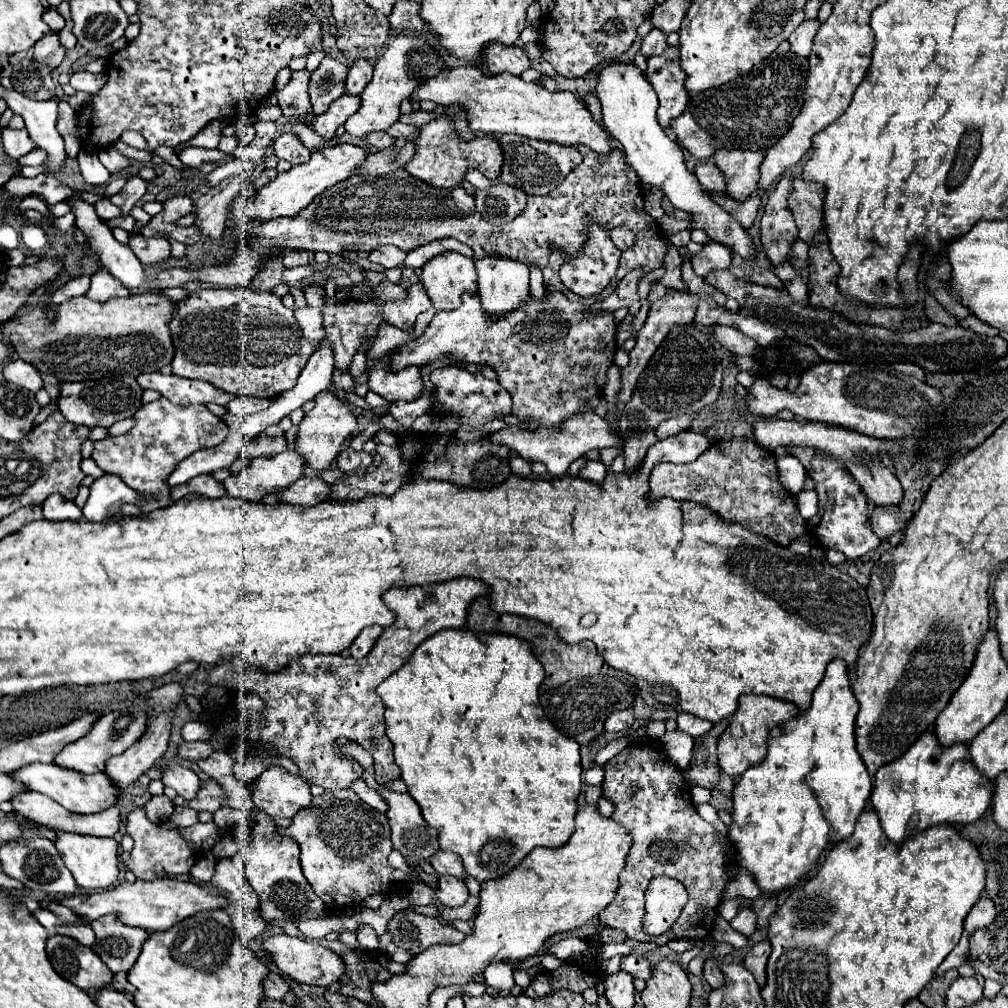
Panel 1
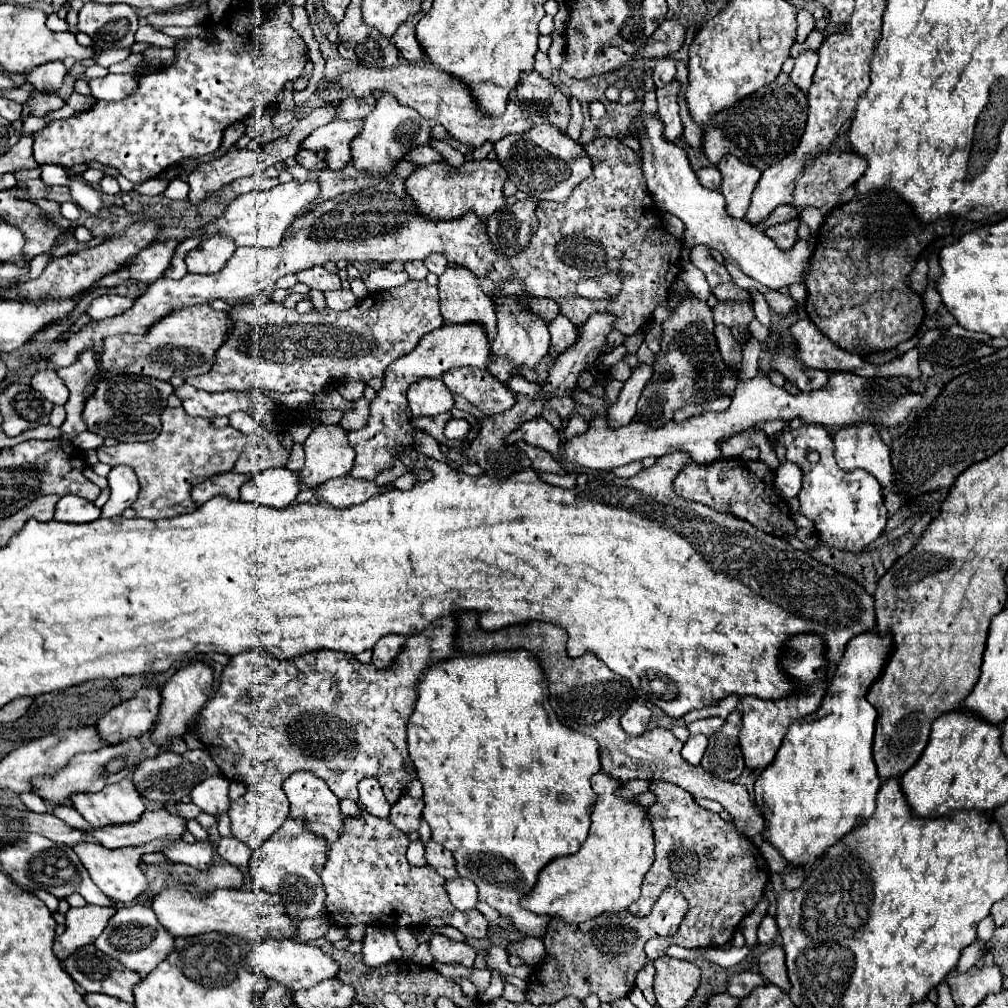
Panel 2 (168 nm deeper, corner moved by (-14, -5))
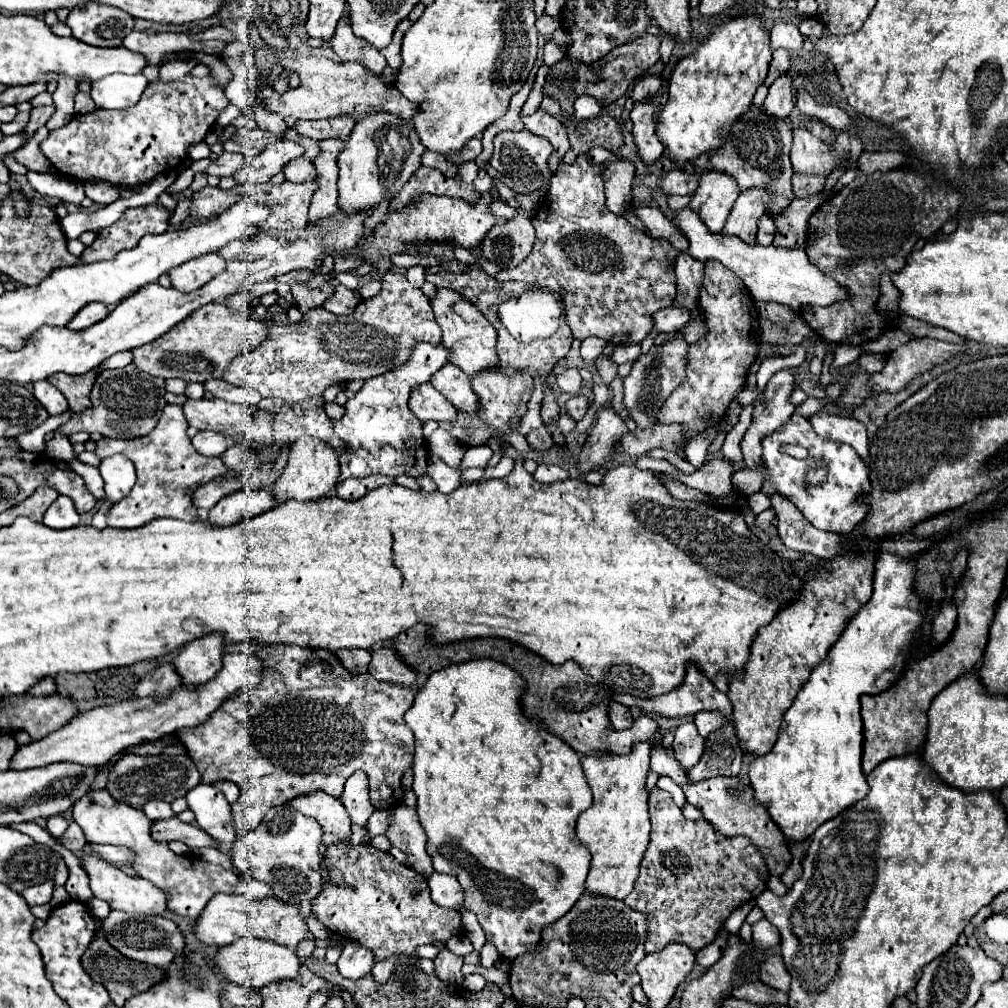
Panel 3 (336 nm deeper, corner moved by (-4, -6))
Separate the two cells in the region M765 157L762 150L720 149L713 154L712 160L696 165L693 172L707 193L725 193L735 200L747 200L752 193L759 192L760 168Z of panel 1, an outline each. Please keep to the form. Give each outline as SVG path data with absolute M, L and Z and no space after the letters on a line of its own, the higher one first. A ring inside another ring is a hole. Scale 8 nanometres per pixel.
M720 149L715 152L712 160L724 173L725 194L735 200L747 200L752 193L758 193L760 168L765 157L762 150Z
M713 160L702 161L693 169L696 178L707 193L724 194L726 192L726 180Z

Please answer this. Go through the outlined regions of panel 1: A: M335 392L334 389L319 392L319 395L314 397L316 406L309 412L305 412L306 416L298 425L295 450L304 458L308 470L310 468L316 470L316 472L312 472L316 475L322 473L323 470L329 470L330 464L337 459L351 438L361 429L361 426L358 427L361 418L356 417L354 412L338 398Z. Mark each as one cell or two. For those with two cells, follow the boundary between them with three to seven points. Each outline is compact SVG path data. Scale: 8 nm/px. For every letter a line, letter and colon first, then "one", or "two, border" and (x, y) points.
A: one

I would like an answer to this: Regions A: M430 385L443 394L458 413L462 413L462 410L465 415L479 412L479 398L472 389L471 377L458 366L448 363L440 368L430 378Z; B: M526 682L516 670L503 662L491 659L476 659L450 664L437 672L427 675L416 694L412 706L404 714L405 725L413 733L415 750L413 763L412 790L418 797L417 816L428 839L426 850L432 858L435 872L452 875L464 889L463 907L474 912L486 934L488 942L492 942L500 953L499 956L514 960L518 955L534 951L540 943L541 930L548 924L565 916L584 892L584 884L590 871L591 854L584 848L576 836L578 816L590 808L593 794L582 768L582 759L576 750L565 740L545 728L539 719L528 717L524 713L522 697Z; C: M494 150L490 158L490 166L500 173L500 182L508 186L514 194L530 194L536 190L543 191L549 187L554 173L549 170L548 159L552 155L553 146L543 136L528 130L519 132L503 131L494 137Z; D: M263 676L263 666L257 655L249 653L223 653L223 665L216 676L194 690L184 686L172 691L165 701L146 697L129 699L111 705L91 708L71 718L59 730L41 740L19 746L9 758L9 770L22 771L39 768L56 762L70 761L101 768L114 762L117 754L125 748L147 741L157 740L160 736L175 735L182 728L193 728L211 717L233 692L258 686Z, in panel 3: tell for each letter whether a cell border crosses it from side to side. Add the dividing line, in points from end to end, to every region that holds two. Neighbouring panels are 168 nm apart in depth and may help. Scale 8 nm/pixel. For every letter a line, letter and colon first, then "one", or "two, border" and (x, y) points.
A: one
B: one
C: one
D: one

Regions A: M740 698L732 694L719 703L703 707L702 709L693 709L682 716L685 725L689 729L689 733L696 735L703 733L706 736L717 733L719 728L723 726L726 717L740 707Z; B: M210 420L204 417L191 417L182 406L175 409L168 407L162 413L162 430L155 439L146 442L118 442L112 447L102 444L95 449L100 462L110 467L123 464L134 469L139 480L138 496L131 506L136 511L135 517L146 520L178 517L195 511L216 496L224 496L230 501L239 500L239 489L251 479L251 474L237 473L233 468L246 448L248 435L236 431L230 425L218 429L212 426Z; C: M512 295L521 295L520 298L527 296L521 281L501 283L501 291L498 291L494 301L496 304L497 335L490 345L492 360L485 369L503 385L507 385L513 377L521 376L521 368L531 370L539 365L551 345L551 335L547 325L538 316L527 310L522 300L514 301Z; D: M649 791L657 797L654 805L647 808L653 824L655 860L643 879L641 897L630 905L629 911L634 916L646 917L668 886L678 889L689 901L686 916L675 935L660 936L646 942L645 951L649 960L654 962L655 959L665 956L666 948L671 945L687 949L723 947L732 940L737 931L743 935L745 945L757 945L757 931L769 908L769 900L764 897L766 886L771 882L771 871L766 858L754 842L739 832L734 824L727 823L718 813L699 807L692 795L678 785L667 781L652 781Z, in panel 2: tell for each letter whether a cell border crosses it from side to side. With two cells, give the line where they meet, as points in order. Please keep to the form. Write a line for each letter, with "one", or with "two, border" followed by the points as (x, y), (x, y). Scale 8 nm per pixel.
A: two, border (723, 720), (717, 715), (711, 715), (694, 720), (687, 725)
B: two, border (232, 470), (209, 476), (190, 490), (191, 498), (199, 505)
C: one
D: two, border (764, 897), (740, 922), (737, 926), (738, 930)

